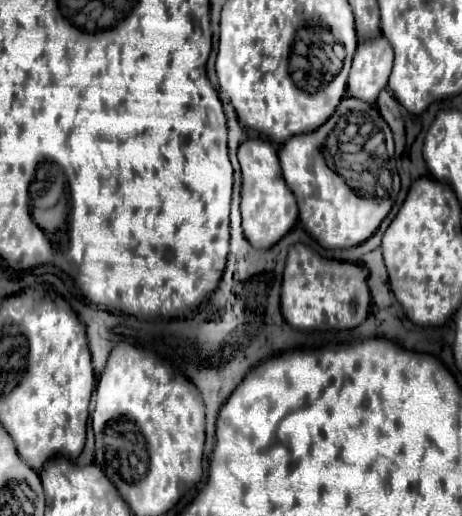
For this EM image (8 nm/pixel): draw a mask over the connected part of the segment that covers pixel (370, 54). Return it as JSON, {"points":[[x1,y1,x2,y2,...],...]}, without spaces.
{"points":[[383,36,375,38,375,42,359,42,347,82,347,96,375,104,379,92,387,86,391,68,393,50]]}

